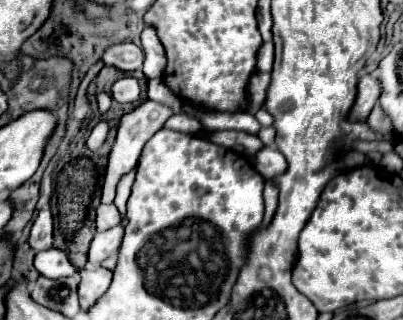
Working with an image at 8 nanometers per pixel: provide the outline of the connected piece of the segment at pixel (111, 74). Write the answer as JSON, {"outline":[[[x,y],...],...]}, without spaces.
{"outline":[[[103,66],[103,70],[99,72],[99,76],[89,86],[89,96],[93,98],[93,94],[97,94],[99,90],[111,90],[113,82],[119,80],[119,78],[123,78],[123,76],[127,76],[127,72],[121,72],[117,68],[113,68],[113,66]]]}

